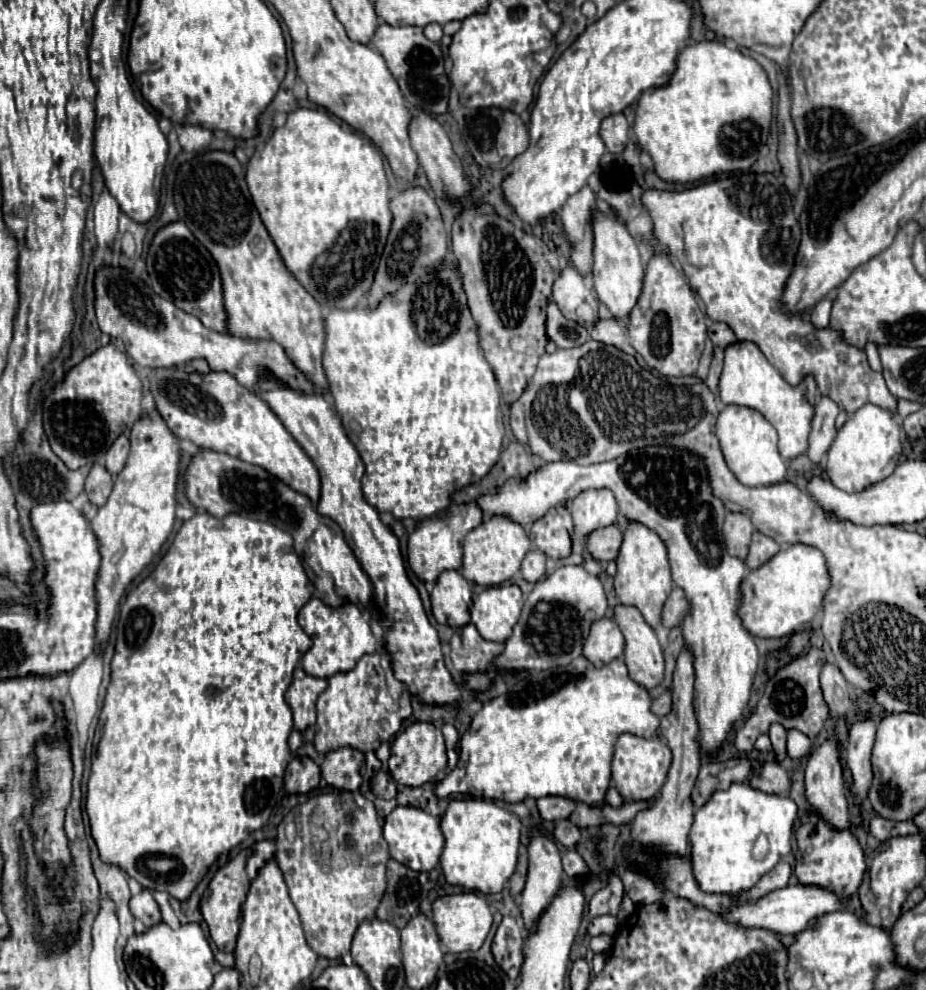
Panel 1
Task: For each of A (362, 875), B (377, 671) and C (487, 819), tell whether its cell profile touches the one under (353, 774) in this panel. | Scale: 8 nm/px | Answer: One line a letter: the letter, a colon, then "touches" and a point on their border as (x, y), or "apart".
A: touches (346, 789)
B: touches (344, 746)
C: apart

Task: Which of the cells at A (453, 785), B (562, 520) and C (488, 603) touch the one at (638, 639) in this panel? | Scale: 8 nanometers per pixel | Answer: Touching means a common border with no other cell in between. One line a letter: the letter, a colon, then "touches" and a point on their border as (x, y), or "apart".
A: touches (632, 678)
B: apart
C: apart

